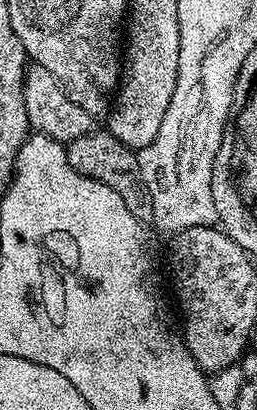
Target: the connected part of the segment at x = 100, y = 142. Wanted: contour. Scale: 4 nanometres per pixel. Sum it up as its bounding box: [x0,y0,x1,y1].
[65,131,153,223]

